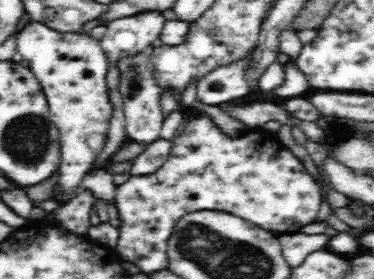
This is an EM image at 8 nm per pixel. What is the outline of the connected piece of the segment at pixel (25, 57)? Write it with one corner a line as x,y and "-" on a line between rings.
31,21
21,31
17,31
16,35
18,59
25,63
40,81
48,103
50,119
59,130
61,163
56,185
65,196
64,201
57,201
64,204
74,198
76,192
81,189
82,180
92,170
96,156
107,144
111,120
115,116
114,101
110,97
110,85
107,79
110,74
110,59
100,42
84,32
56,32
56,29
48,28
47,25

